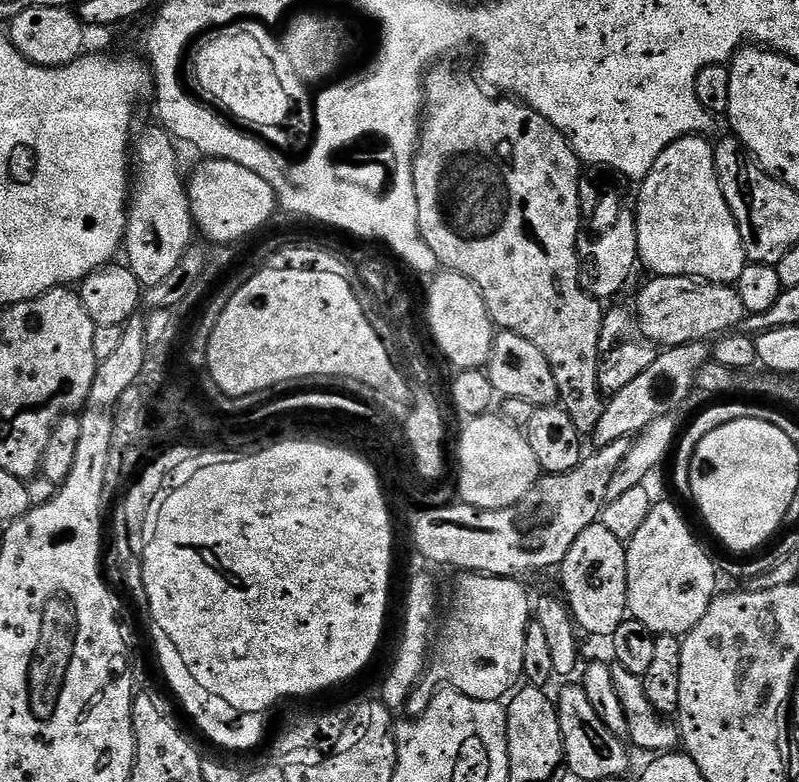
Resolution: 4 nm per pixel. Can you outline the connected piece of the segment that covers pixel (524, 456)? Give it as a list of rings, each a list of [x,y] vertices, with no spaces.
[[[500,414],[467,421],[460,432],[456,456],[460,459],[460,496],[465,504],[486,510],[514,506],[542,476],[538,458],[530,450],[527,435]]]

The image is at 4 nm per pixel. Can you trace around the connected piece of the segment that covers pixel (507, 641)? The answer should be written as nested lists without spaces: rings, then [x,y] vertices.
[[[483,574],[457,576],[460,577],[456,580],[452,609],[444,620],[440,641],[437,644],[435,641],[430,667],[408,695],[406,712],[412,718],[428,709],[441,686],[454,688],[470,698],[500,702],[521,683],[524,674],[526,634],[534,604],[531,599],[528,601],[528,592],[519,584],[521,581]]]

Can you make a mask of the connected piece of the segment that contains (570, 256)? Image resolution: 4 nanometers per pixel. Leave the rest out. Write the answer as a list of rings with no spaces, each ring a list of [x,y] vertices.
[[[436,66],[427,73],[424,82],[424,111],[422,113],[422,127],[416,155],[412,162],[414,174],[414,190],[418,198],[418,226],[426,246],[434,250],[437,261],[445,269],[461,272],[470,282],[476,284],[476,289],[482,294],[484,305],[489,318],[497,329],[505,332],[513,332],[526,342],[534,342],[538,350],[550,362],[554,370],[554,382],[558,382],[559,403],[570,414],[574,426],[578,426],[581,434],[590,434],[598,426],[598,418],[602,418],[606,405],[605,393],[601,391],[598,380],[598,370],[602,357],[600,348],[600,335],[606,332],[606,312],[601,301],[591,296],[582,286],[580,281],[580,265],[582,252],[576,247],[580,244],[580,181],[582,179],[582,162],[576,157],[576,152],[568,143],[568,139],[556,129],[553,124],[546,122],[542,114],[538,114],[533,108],[521,104],[515,98],[497,98],[491,91],[483,92],[470,77],[456,68],[440,68]]]

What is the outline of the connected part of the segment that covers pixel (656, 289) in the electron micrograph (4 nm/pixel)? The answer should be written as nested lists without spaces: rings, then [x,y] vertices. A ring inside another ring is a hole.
[[[691,276],[652,278],[636,296],[634,316],[639,331],[657,346],[664,348],[711,341],[721,334],[739,329],[746,320],[742,298],[733,285],[709,284]]]

